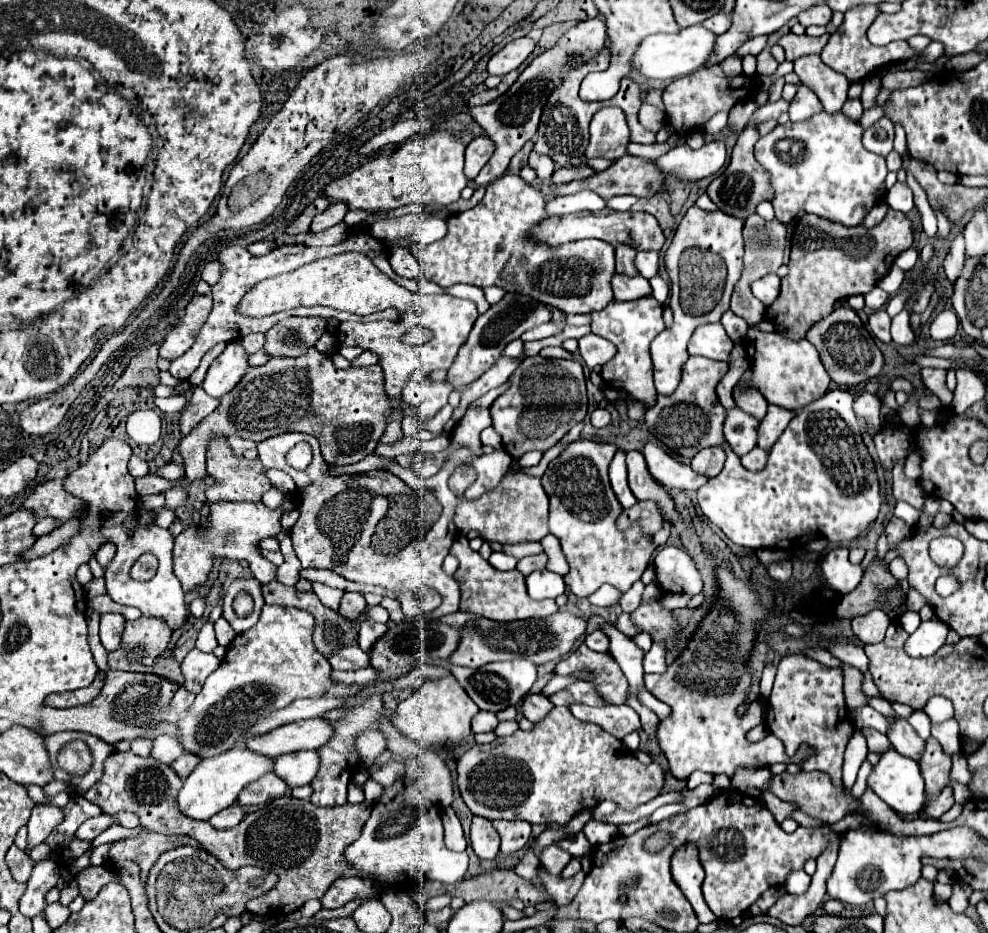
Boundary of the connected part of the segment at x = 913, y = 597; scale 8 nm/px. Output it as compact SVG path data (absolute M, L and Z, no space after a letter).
M909 587L909 592L906 598L906 606L908 611L919 612L920 609L926 605L927 602L919 592L917 592L914 588Z

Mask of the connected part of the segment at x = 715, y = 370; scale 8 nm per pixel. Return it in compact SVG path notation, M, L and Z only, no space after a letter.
M690 356L683 366L677 390L669 396L657 394L655 406L645 412L647 430L667 448L677 452L685 462L689 462L693 454L697 454L697 450L721 446L725 442L721 434L721 422L725 422L725 408L719 404L715 388L727 370L729 366L725 366L725 362L717 362L705 356Z

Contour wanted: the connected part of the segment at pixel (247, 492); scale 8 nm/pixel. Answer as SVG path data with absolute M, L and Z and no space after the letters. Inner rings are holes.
M217 436L209 442L207 472L215 478L215 484L207 486L207 490L205 490L205 496L209 502L219 502L219 500L227 500L227 502L260 501L263 494L271 488L271 482L265 476L265 468L261 466L261 462L247 460L243 456L233 454L233 450L227 444L227 438Z

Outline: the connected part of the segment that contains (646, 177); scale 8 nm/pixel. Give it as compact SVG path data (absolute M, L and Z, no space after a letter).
M623 156L611 168L607 168L603 172L597 172L595 176L591 176L587 180L557 184L553 192L555 192L555 196L569 196L569 194L581 192L585 188L585 190L593 190L603 200L609 200L609 198L621 196L621 194L633 194L633 196L639 196L639 198L649 198L663 188L663 182L665 182L665 176L659 172L655 162L649 162L649 160L643 160L643 158L637 158L637 156Z

